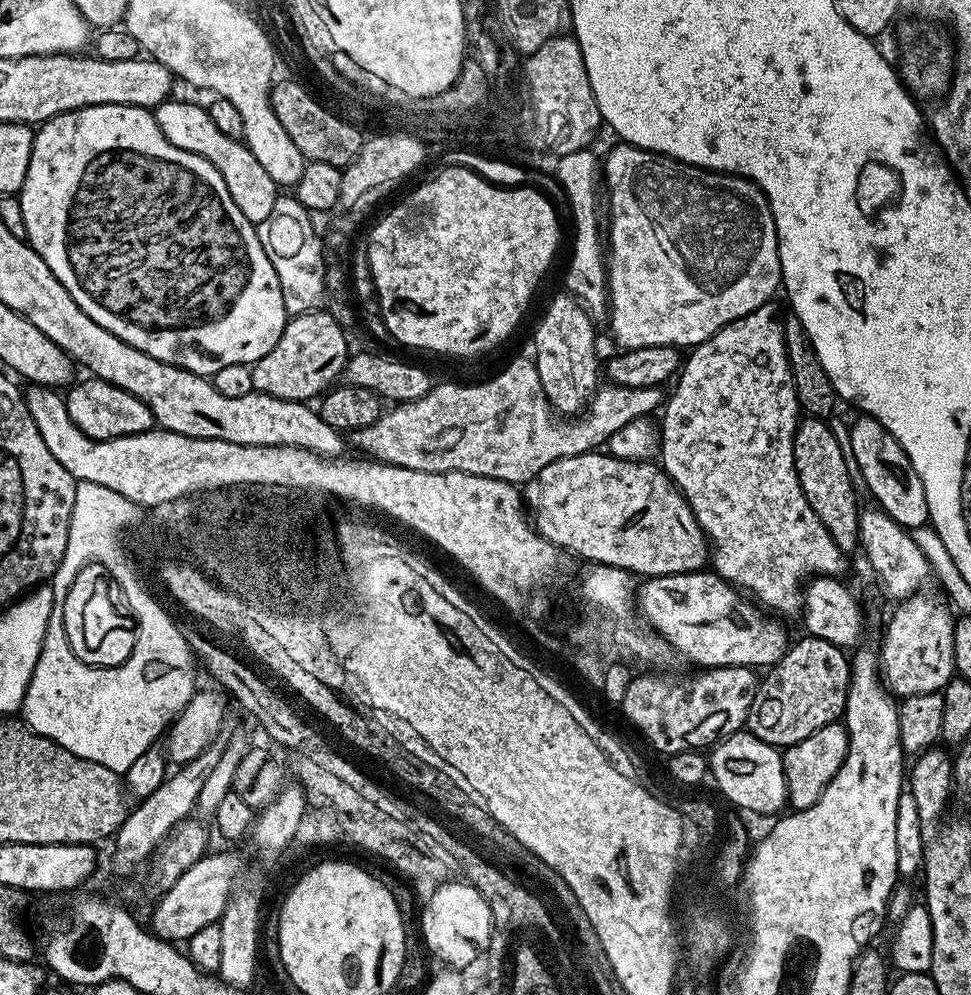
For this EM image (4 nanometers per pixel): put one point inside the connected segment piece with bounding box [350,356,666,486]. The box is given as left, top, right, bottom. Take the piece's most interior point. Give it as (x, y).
(504, 428)

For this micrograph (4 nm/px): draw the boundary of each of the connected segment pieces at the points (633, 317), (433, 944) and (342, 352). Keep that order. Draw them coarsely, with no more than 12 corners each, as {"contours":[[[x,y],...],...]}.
{"contours":[[[633,144],[612,195],[621,349],[691,349],[781,287],[745,176]],[[445,882],[420,916],[424,944],[461,970],[487,953],[492,915],[467,882]],[[326,310],[291,317],[251,365],[253,389],[315,401],[341,379],[348,336]]]}

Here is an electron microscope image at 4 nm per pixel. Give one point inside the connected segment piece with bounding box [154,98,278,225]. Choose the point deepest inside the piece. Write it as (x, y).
(187, 126)

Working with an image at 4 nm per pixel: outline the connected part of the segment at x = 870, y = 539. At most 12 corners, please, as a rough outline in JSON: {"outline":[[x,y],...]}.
{"outline":[[878,506],[860,513],[860,542],[892,602],[930,580],[912,532]]}

